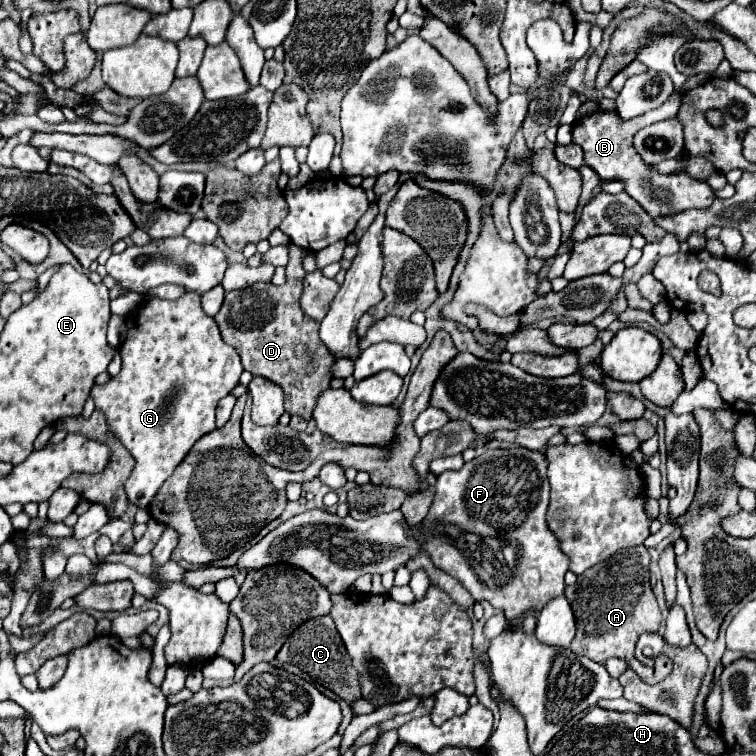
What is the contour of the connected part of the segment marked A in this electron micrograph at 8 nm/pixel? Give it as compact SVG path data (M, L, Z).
M646 546L616 552L608 560L584 572L584 576L578 576L578 582L574 586L566 586L566 598L572 604L576 616L576 638L570 644L572 652L588 656L590 660L600 664L604 664L610 656L622 658L644 682L656 684L672 671L671 660L662 654L655 658L653 666L647 666L634 658L638 636L644 632L656 632L662 622L660 608L650 588L648 564L650 554Z

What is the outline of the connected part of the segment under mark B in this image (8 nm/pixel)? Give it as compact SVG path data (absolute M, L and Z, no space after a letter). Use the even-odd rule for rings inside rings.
M672 94L660 108L654 108L652 112L646 112L644 116L636 116L632 120L620 120L614 114L608 112L594 112L590 116L578 118L572 126L572 142L582 146L584 150L584 162L596 170L596 174L602 180L624 180L626 182L626 192L640 202L640 206L650 214L650 216L666 216L666 214L674 214L674 212L682 212L688 208L708 208L716 194L714 190L700 180L690 178L686 172L676 172L670 176L658 174L654 170L650 170L644 160L638 156L634 146L632 146L632 138L638 130L660 122L660 120L668 120L676 114L680 106L680 96Z

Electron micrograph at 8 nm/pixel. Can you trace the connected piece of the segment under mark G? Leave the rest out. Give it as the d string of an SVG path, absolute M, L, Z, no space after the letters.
M186 292L178 300L142 296L140 306L130 316L126 316L126 326L126 340L120 346L122 370L114 378L110 378L110 382L102 386L96 384L90 396L94 398L96 408L104 412L108 430L118 436L120 442L134 456L136 466L130 480L124 484L126 496L130 502L146 508L152 502L152 496L156 496L156 492L164 484L164 480L174 472L174 468L196 444L196 440L216 428L214 412L218 400L228 396L232 388L240 384L242 364L238 352L232 346L224 344L216 320L206 316L200 306L200 296L196 296L194 292Z

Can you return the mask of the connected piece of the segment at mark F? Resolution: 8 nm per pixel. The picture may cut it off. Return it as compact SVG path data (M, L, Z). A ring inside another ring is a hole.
M528 448L486 450L460 470L448 470L438 476L430 512L416 530L404 526L404 518L394 520L394 516L404 516L400 510L368 520L354 520L352 516L340 518L328 510L308 508L246 550L238 560L238 568L248 570L286 562L310 572L328 592L340 594L366 572L394 572L400 564L426 552L434 566L460 580L476 602L488 600L512 620L528 608L542 610L550 600L564 594L568 556L560 552L560 540L552 536L546 524L548 492L548 460L544 452ZM452 526L462 532L454 542ZM464 534L498 536L506 538L508 544L518 544L516 562L510 566L510 580L480 578L478 570L474 570L474 564L468 560L470 552L466 552Z

